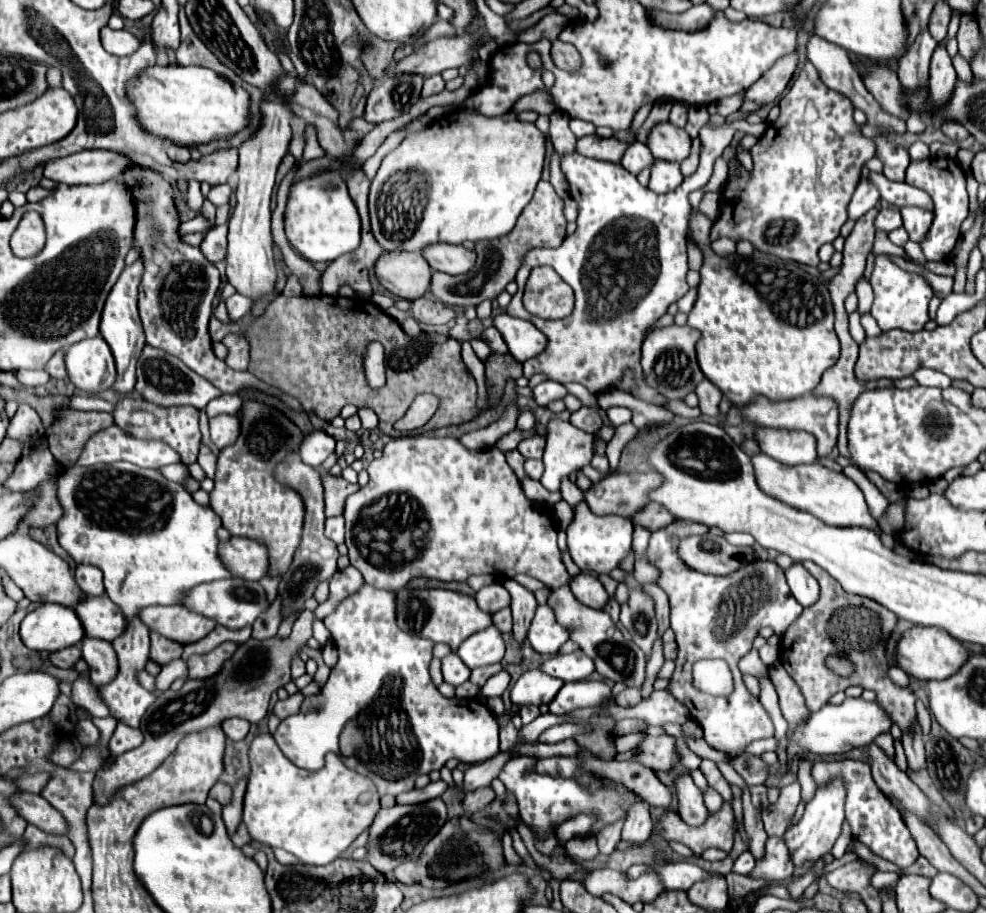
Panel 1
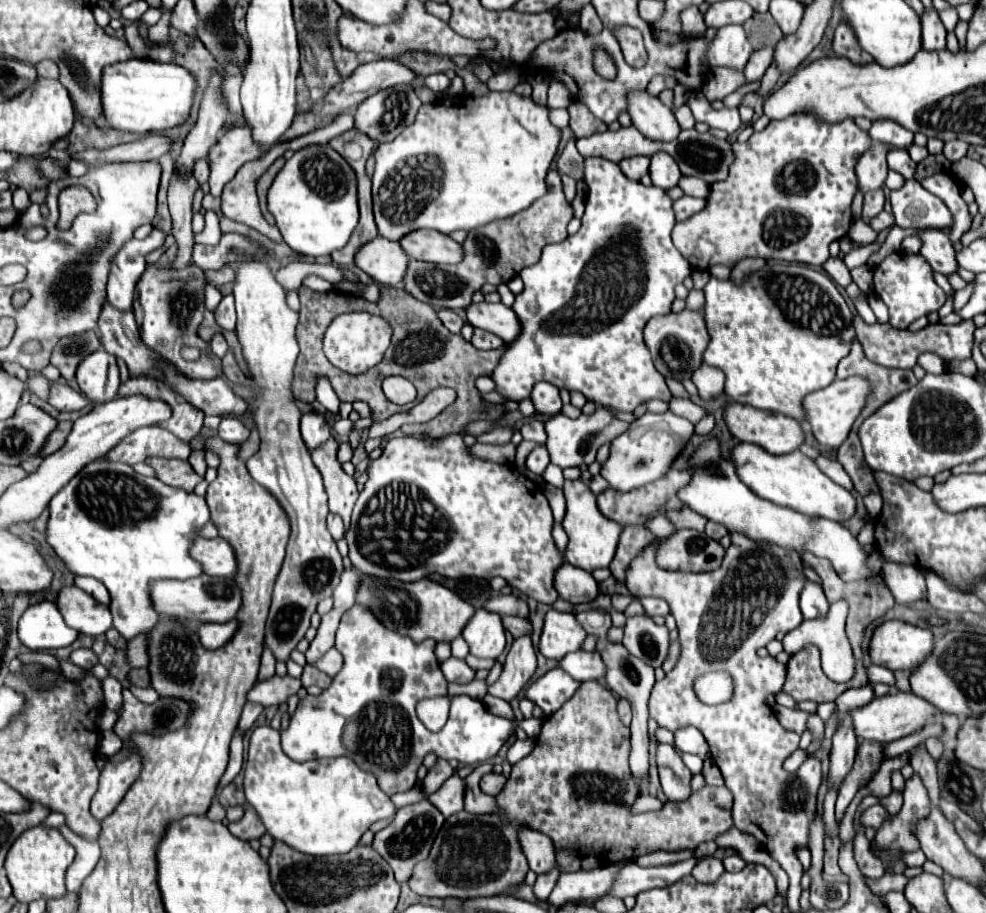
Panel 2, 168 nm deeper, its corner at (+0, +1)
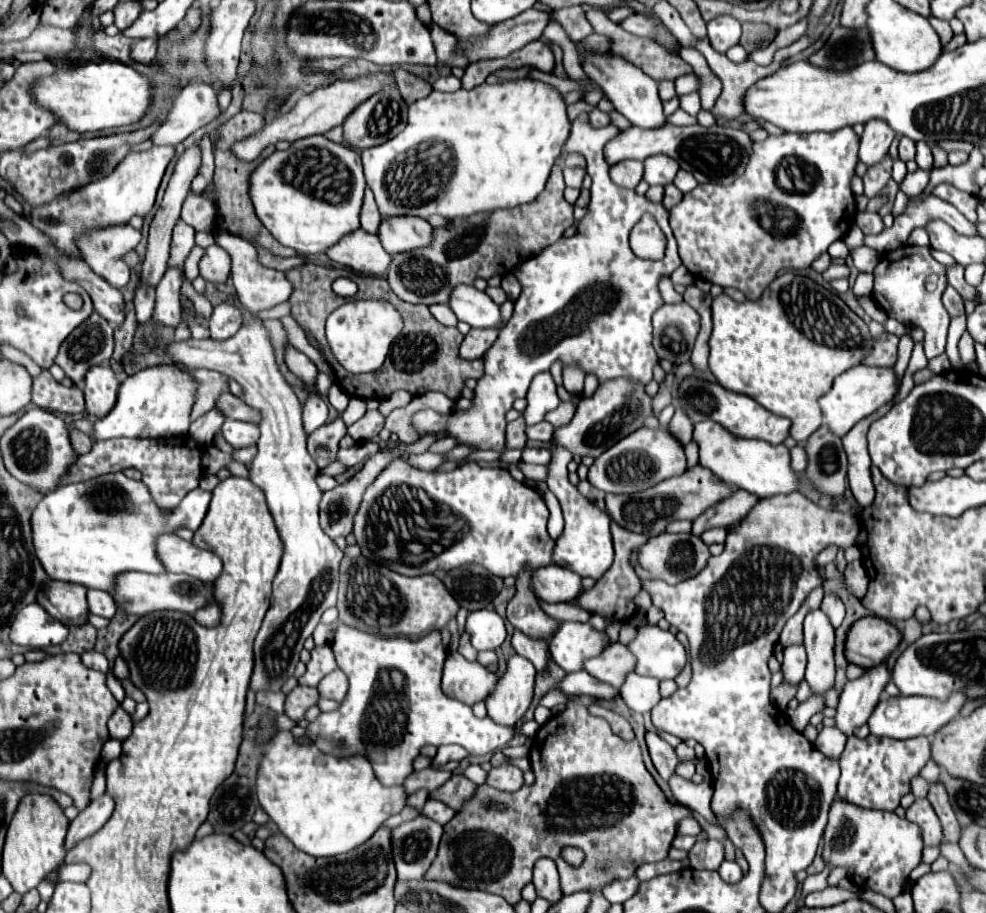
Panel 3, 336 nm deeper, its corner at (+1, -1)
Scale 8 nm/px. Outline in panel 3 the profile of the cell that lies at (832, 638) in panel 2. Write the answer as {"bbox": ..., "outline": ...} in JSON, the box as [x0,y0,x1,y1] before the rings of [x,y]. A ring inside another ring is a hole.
{"bbox":[782,645,807,685],"outline":[[[792,645],[784,647],[784,663],[782,663],[782,675],[784,683],[796,685],[804,679],[807,665],[807,655],[805,647],[802,645]]]}

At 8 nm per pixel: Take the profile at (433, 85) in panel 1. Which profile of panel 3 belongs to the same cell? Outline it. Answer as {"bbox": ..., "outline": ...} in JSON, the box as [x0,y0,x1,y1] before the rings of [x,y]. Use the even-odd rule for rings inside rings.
{"bbox":[434,75,462,91],"outline":[[[442,75],[438,77],[438,81],[434,83],[434,89],[436,91],[458,91],[462,85],[460,85],[460,79],[454,77],[454,75]]]}

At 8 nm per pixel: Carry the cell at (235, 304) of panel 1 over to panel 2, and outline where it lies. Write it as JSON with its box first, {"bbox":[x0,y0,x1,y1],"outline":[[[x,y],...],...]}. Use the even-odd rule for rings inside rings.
{"bbox":[215,295,235,329],"outline":[[[225,295],[219,307],[215,309],[215,319],[223,329],[235,329],[235,303],[233,295]]]}

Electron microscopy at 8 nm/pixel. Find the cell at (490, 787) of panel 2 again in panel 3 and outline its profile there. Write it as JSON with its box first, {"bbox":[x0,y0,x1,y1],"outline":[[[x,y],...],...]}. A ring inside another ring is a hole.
{"bbox":[488,765,524,791],"outline":[[[502,765],[488,773],[488,785],[500,791],[516,791],[524,785],[524,777],[516,765]]]}

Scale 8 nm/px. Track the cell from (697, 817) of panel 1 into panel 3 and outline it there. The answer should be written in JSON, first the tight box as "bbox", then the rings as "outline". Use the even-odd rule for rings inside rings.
{"bbox":[646,733,678,781],"outline":[[[646,733],[646,745],[648,745],[648,751],[650,751],[650,757],[652,757],[656,771],[660,773],[660,777],[664,781],[668,781],[678,765],[678,757],[674,753],[674,747],[670,747],[658,733]]]}

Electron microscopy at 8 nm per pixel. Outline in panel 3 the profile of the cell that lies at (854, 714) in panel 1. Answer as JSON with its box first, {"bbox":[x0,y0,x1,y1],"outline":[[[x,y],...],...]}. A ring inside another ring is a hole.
{"bbox":[868,693,968,739],"outline":[[[954,693],[952,697],[948,697],[948,701],[936,701],[934,697],[904,697],[904,695],[884,697],[876,705],[872,717],[868,719],[870,733],[878,737],[892,737],[892,739],[910,739],[918,735],[932,737],[942,725],[950,723],[960,715],[966,701],[968,697],[964,697],[964,693]]]}

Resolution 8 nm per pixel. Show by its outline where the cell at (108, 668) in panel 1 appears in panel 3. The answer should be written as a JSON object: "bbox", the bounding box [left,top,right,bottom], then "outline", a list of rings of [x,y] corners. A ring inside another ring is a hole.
{"bbox":[108,707,132,741],"outline":[[[118,707],[116,713],[110,717],[108,731],[110,731],[110,737],[118,741],[124,741],[132,733],[132,719],[122,707]]]}

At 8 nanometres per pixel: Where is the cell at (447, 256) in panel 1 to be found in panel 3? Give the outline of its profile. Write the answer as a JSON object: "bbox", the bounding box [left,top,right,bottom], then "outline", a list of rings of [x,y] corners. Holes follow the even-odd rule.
{"bbox":[378,217,432,255],"outline":[[[382,217],[378,237],[384,249],[394,255],[430,245],[432,227],[422,217]]]}

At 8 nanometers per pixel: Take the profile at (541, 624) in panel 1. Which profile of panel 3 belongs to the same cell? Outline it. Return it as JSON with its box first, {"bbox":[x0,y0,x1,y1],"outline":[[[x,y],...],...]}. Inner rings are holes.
{"bbox":[550,623,608,673],"outline":[[[562,623],[558,633],[550,641],[550,655],[556,665],[560,665],[566,673],[582,671],[584,661],[598,657],[608,647],[608,635],[604,631],[592,629],[590,623]]]}

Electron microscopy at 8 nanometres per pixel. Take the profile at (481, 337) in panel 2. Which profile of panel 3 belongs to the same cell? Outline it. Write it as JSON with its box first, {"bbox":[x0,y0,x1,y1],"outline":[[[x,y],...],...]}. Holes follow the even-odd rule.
{"bbox":[460,329,498,359],"outline":[[[470,329],[470,333],[464,337],[460,345],[460,357],[462,359],[480,359],[488,347],[496,341],[498,329]]]}

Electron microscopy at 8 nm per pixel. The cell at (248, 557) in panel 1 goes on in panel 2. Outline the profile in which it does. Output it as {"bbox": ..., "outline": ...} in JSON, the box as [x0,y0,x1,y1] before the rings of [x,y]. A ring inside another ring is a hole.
{"bbox":[193,537,237,577],"outline":[[[197,537],[193,543],[193,559],[197,559],[205,567],[205,575],[215,577],[235,577],[237,575],[237,559],[233,547],[223,539],[205,539]]]}

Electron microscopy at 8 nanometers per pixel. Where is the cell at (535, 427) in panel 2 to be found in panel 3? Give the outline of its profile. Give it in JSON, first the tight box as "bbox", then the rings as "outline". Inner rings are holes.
{"bbox":[526,421,554,441],"outline":[[[540,421],[540,423],[536,423],[536,425],[526,429],[528,439],[538,439],[538,441],[550,441],[552,433],[554,433],[554,427],[548,425],[546,421]]]}

